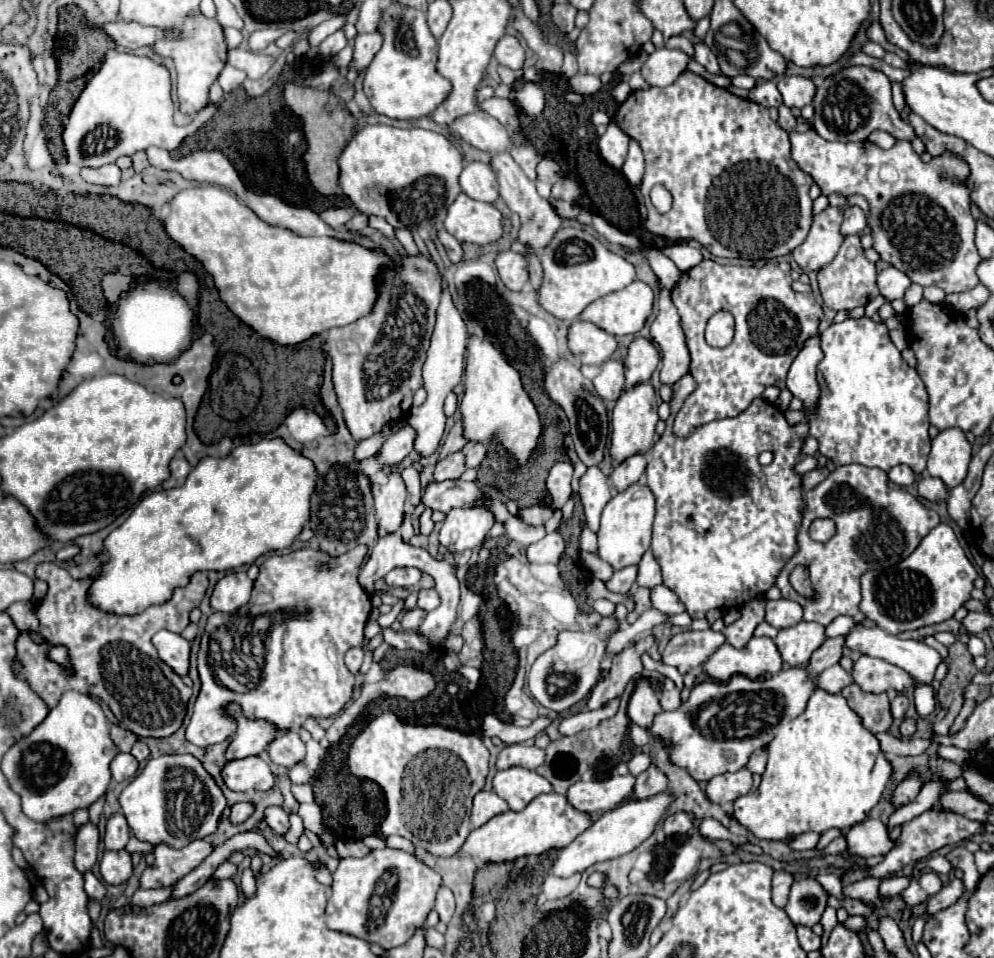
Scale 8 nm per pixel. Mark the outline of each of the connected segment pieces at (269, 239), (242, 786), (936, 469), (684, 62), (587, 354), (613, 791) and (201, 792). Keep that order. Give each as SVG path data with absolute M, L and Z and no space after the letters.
M201 185L201 187L193 187L193 189L185 189L181 193L177 193L171 199L171 213L165 217L167 219L167 233L169 237L179 243L187 253L191 253L193 257L197 257L203 267L213 275L215 287L219 289L221 299L227 303L227 307L249 327L253 327L261 337L267 337L279 345L297 345L313 335L319 335L327 329L333 327L345 327L353 321L357 321L359 317L367 317L367 313L371 313L371 305L375 305L375 297L379 297L379 269L383 269L383 265L387 265L387 253L379 253L379 249L363 249L363 245L353 243L353 241L339 241L335 237L299 237L297 233L291 233L289 229L283 227L275 227L275 225L267 225L263 219L259 219L245 203L241 203L233 193L217 187L217 185Z
M245 757L227 761L221 769L221 777L231 791L267 791L275 785L269 765L261 757Z
M943 429L931 441L931 453L927 461L927 473L939 477L949 489L959 485L967 475L971 461L971 445L961 429Z
M661 47L649 55L649 59L641 67L641 73L649 85L667 87L673 85L683 71L687 71L689 61L691 57L679 49Z
M577 319L569 327L569 351L581 361L581 363L605 363L611 359L611 355L617 349L617 341L607 331L599 329L597 325L591 325L591 321Z
M613 775L603 783L579 781L567 791L567 801L571 807L591 813L591 811L609 811L623 803L635 787L633 775Z
M161 755L157 759L149 759L145 769L121 791L119 803L137 839L151 845L165 843L173 849L183 849L191 841L211 835L227 805L213 777L193 755Z

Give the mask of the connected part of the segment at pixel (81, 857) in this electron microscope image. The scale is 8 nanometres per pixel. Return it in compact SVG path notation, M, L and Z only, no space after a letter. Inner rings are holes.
M87 821L79 827L77 841L75 841L75 867L85 873L93 867L97 859L97 845L99 845L99 829L95 823Z

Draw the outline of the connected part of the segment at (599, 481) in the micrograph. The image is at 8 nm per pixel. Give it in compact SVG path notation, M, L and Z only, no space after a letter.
M589 467L587 473L581 477L579 497L585 509L585 523L593 533L597 533L601 511L611 499L607 477L599 471L599 467Z

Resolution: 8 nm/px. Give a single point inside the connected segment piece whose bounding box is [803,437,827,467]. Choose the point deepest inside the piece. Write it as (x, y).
(811, 447)

